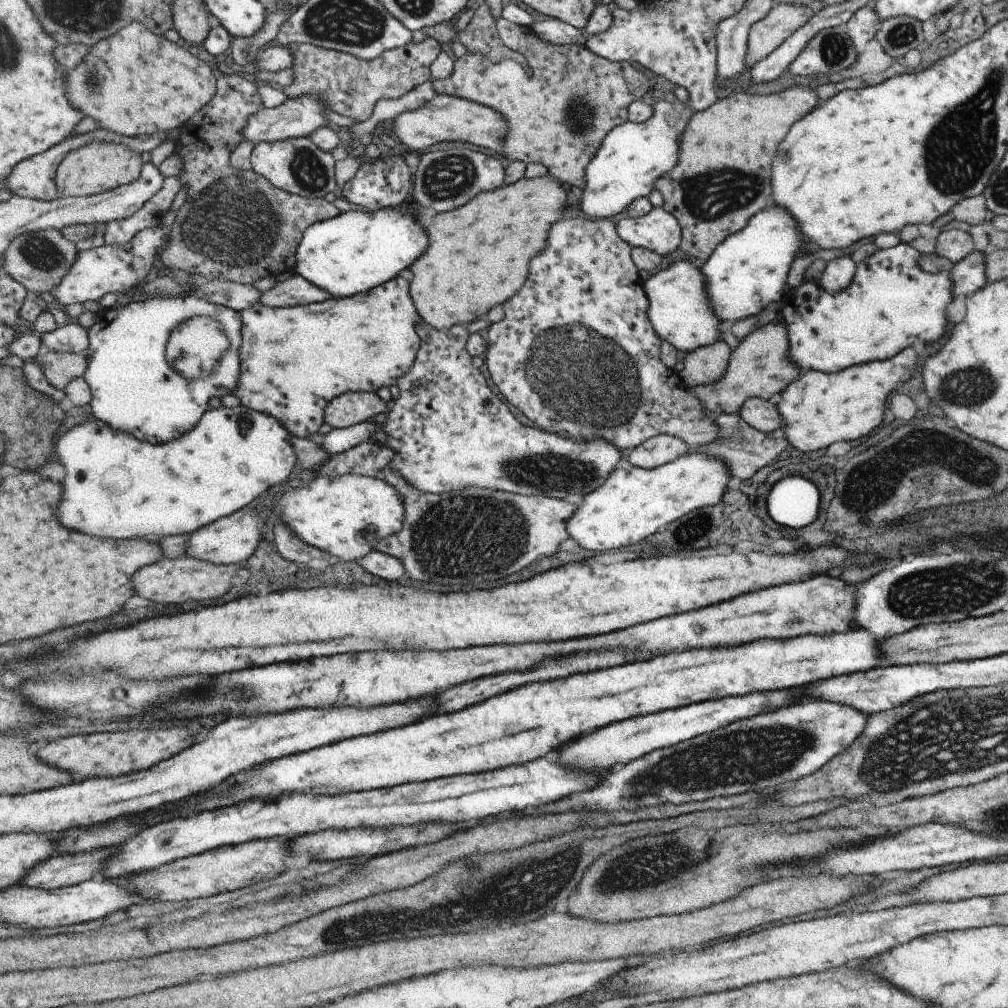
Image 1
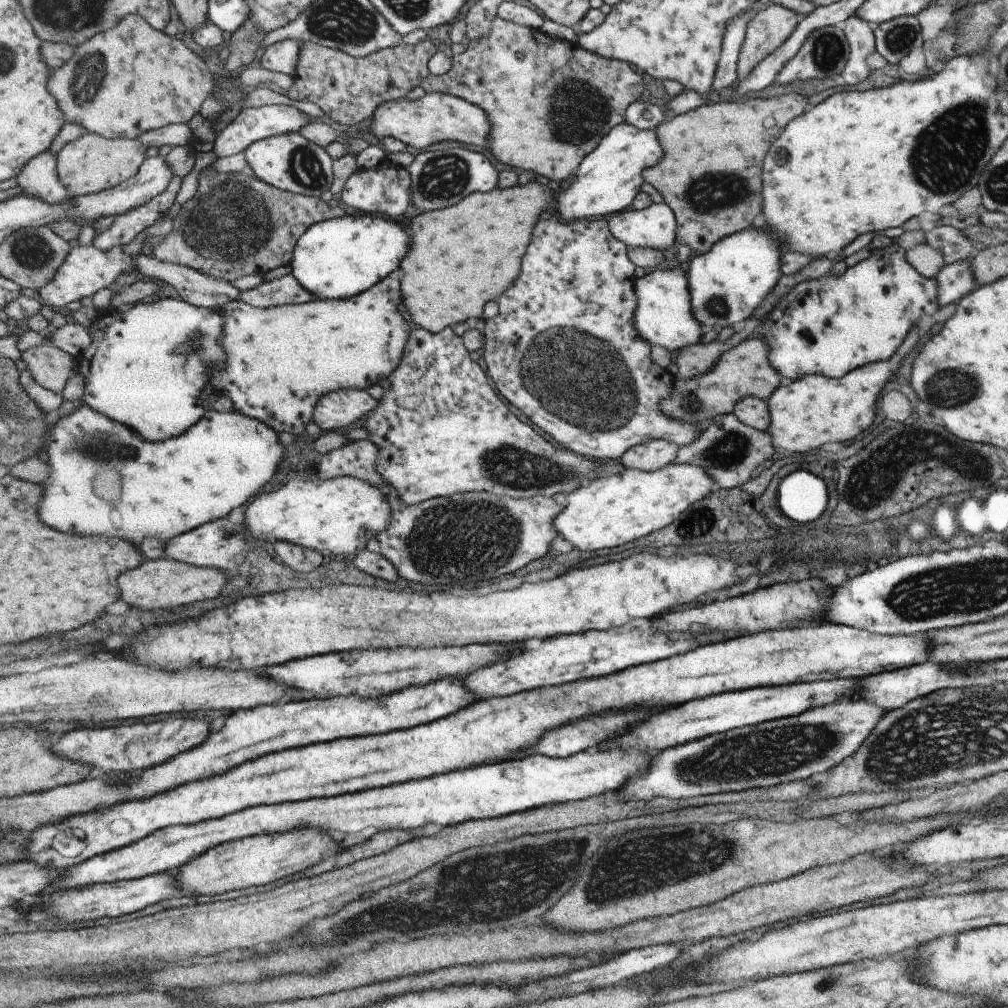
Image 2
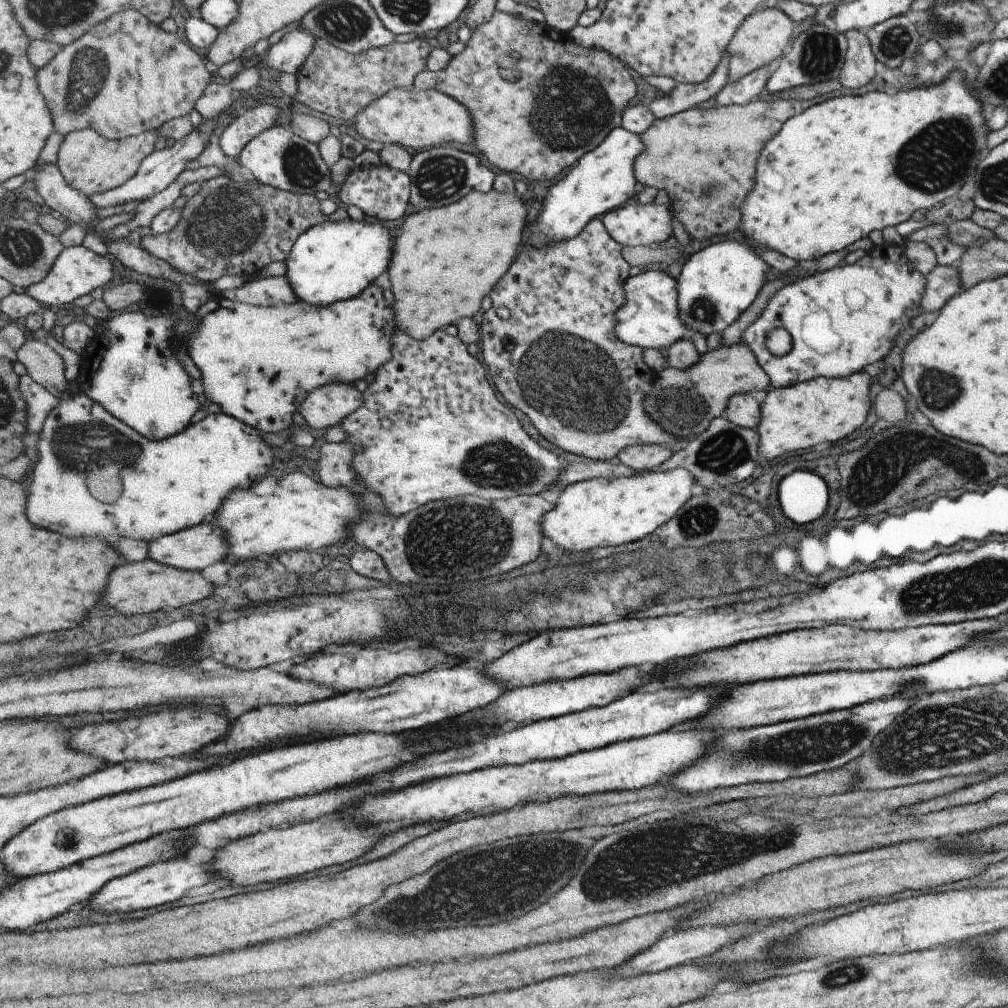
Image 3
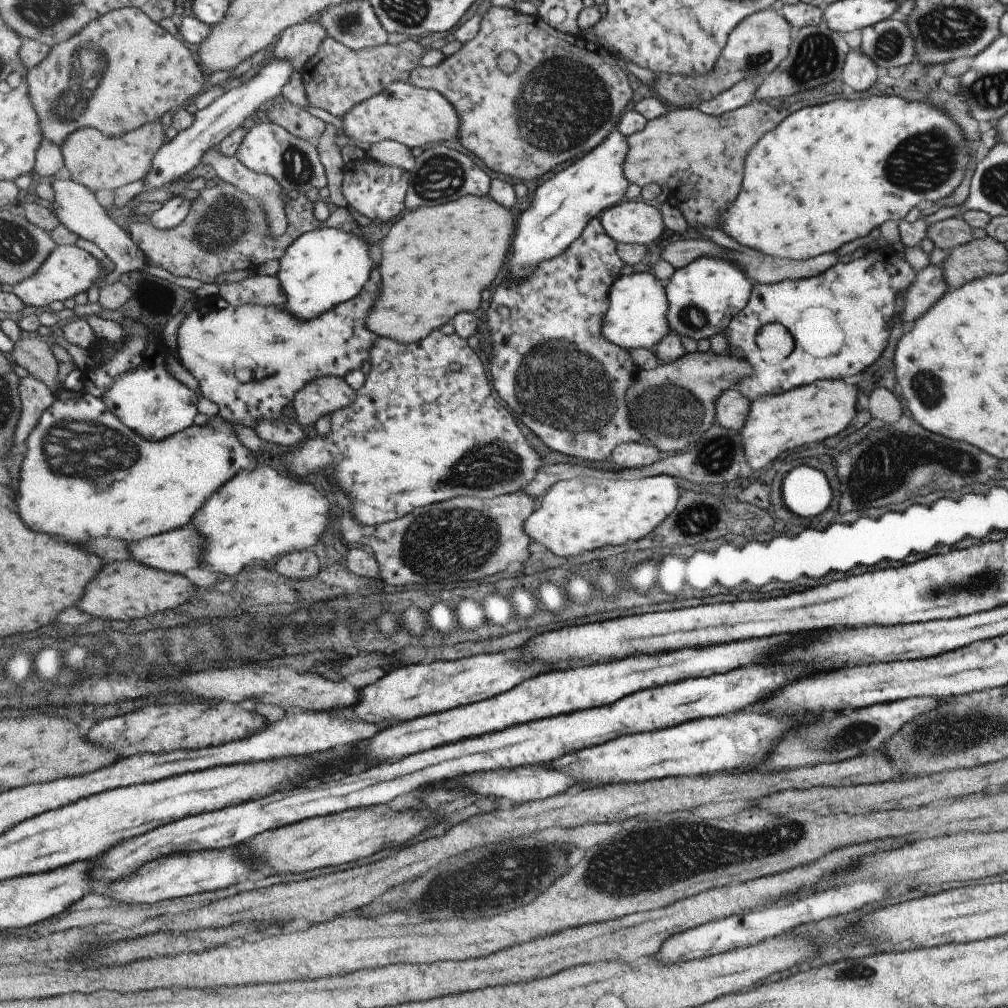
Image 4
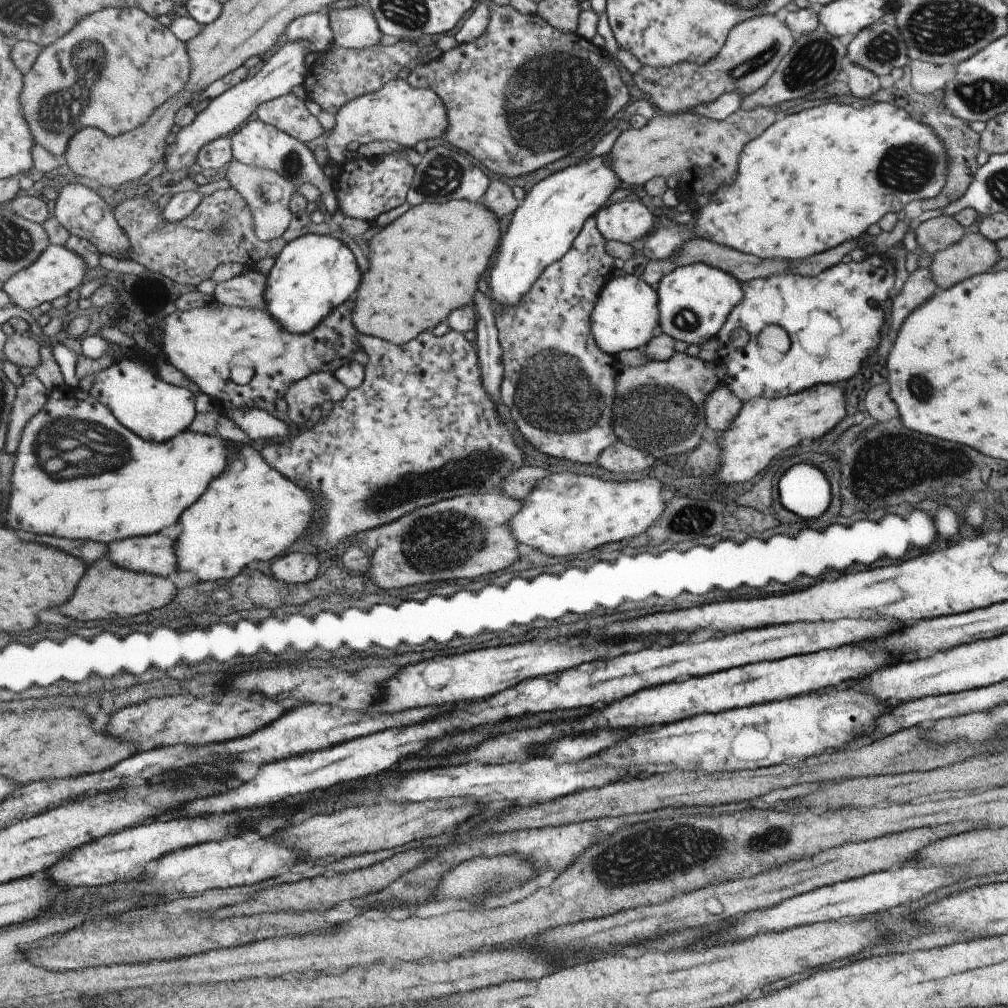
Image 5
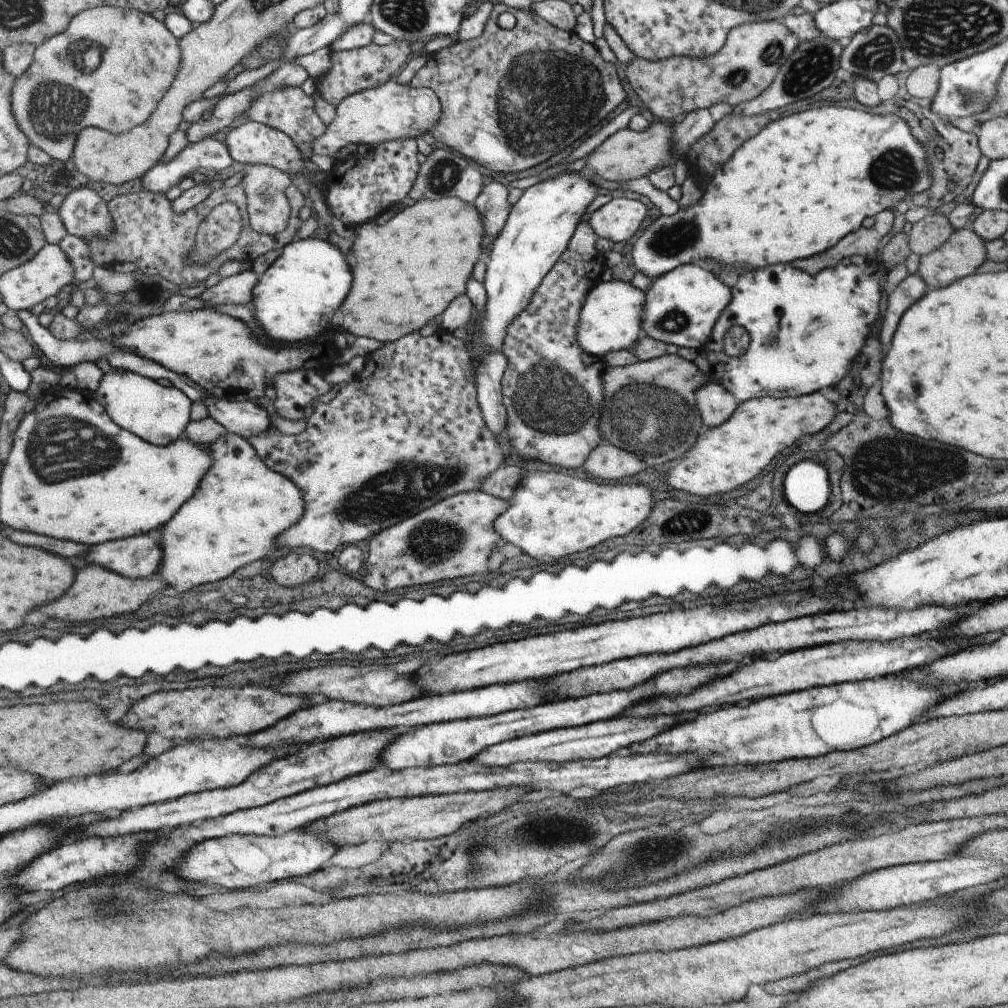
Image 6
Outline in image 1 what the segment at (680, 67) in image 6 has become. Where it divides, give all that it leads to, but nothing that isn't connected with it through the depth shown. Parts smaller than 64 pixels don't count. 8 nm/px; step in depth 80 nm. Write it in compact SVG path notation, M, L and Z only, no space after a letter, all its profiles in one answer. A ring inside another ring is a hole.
M781 3L773 5L763 19L749 26L744 64L751 67L767 56L814 14L814 10L808 6Z

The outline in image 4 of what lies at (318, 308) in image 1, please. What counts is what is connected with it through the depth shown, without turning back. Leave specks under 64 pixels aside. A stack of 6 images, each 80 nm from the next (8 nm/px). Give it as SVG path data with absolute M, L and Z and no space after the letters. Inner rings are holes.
M365 290L359 298L353 298L335 310L329 310L323 314L323 318L305 322L295 318L285 307L254 304L236 307L219 298L215 307L197 305L181 322L177 332L183 356L181 364L184 368L189 368L188 372L199 382L202 395L218 406L219 414L224 419L252 429L261 421L277 423L284 419L283 410L293 404L296 394L307 383L323 377L345 378L349 372L363 368L365 362L371 364L372 350L381 338L365 326L371 308L373 292ZM243 367L248 367L254 373L250 381L239 382L235 376L237 370Z

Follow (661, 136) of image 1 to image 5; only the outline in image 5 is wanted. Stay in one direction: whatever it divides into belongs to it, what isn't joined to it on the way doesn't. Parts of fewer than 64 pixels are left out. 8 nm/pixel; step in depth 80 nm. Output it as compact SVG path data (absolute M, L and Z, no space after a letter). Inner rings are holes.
M606 154L579 161L559 171L555 171L538 181L524 198L522 205L506 223L502 244L495 258L495 266L488 274L489 295L495 305L515 306L534 286L542 270L565 256L567 250L582 230L583 224L603 207L605 200L621 184Z

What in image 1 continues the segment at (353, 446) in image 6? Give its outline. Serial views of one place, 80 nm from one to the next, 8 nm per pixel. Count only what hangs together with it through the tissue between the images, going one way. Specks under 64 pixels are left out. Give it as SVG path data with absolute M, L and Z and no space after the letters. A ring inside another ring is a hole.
M467 325L450 329L431 328L428 333L429 342L422 342L414 368L398 382L401 394L397 400L391 401L391 410L383 423L383 432L387 434L385 444L391 445L398 454L392 467L408 483L424 493L452 493L467 487L479 487L556 499L567 496L583 498L599 488L623 464L626 452L621 452L604 438L574 441L519 422L507 403L497 398L497 392L489 388L485 376L475 368L467 348L472 335Z

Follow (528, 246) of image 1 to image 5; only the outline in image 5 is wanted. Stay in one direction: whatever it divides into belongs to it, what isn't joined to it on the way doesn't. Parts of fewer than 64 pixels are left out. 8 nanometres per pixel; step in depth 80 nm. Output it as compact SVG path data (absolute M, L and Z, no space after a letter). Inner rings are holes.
M453 199L444 203L426 202L411 206L406 213L386 225L371 242L373 268L367 272L367 282L359 288L355 326L359 326L359 330L367 336L402 345L413 341L421 333L431 331L439 322L445 322L454 310L467 305L475 306L479 278L487 280L485 270L489 268L493 254L500 249L506 230L506 225L497 216L481 201Z

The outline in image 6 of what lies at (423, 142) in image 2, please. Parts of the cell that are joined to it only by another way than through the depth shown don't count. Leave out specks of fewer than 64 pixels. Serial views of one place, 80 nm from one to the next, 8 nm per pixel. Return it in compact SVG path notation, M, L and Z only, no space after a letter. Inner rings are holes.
M395 78L381 86L348 96L337 107L335 120L326 133L311 143L315 154L327 155L338 163L341 148L349 144L376 146L387 141L416 139L431 134L442 117L440 96L432 87L413 88L410 84L399 84Z

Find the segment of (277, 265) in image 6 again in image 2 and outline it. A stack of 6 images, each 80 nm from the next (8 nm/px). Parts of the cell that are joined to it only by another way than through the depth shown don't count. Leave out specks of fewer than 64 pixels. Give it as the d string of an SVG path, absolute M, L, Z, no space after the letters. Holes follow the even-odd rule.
M355 212L310 226L294 250L291 268L314 298L351 298L399 270L409 252L411 234L399 220Z

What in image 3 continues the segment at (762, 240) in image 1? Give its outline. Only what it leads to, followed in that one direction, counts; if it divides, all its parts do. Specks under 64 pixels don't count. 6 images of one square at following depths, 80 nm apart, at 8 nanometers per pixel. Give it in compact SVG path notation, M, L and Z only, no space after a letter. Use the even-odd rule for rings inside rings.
M721 240L706 247L693 248L686 258L681 273L676 280L677 302L680 319L688 326L689 332L697 331L707 336L711 332L721 333L755 300L757 292L766 283L766 273L771 268L767 265L747 240Z

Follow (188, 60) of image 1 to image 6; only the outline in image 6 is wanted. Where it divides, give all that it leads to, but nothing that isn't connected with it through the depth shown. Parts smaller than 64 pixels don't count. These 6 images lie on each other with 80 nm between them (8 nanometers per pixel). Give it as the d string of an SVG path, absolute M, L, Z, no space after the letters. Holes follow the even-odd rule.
M105 5L79 13L66 31L36 48L30 69L16 80L12 105L23 132L32 144L45 149L55 160L67 162L74 156L78 134L87 127L122 135L147 122L178 80L181 69L180 40L165 22L159 22L153 15L140 10ZM99 68L105 68L105 76L97 76Z

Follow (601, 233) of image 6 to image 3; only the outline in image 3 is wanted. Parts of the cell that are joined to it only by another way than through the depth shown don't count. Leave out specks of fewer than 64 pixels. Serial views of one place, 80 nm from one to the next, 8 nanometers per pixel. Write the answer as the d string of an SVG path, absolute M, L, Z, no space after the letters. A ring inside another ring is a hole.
M655 201L648 205L625 204L606 212L601 219L610 237L620 245L648 247L669 240L672 217L668 205Z

